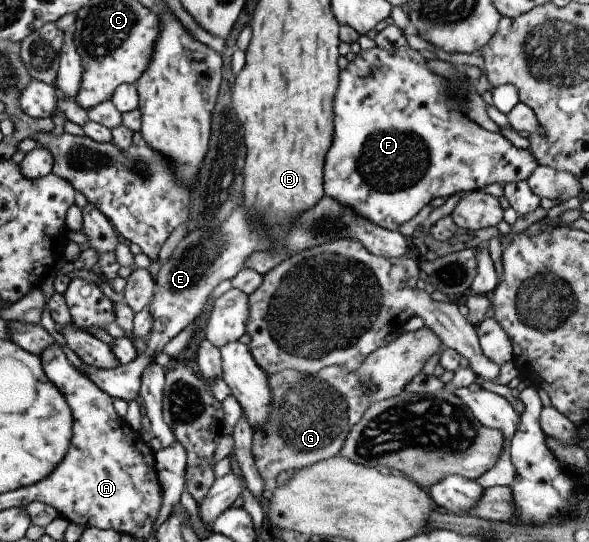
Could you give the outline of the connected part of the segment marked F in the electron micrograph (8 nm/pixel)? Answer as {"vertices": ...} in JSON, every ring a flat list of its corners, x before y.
{"vertices":[[379,47,362,50,359,54,356,54,353,61,348,62,347,68,343,68,339,73,339,88,337,88,335,98,333,98,333,116,335,116,335,120,333,120,333,142,329,152,327,152,327,160,325,160,324,192,327,196,335,198,339,204,353,208,365,220,369,220,369,222,373,222,373,224,390,231,398,231,399,226,403,222,407,222,413,216,417,216,419,210,429,204,434,198,439,198,439,196,441,198,445,198,445,196,450,197,461,191,475,191,493,184,493,182,501,184,523,182,539,166,535,156,531,154,531,150,515,148,500,132,489,132,465,116,464,112,459,112,459,108,453,102,453,96,449,94,449,88,447,88,449,82,447,82,445,77,431,72,427,68,427,64,425,64,425,59,421,56,421,52,411,47,399,48,396,53,387,52,387,50]]}

